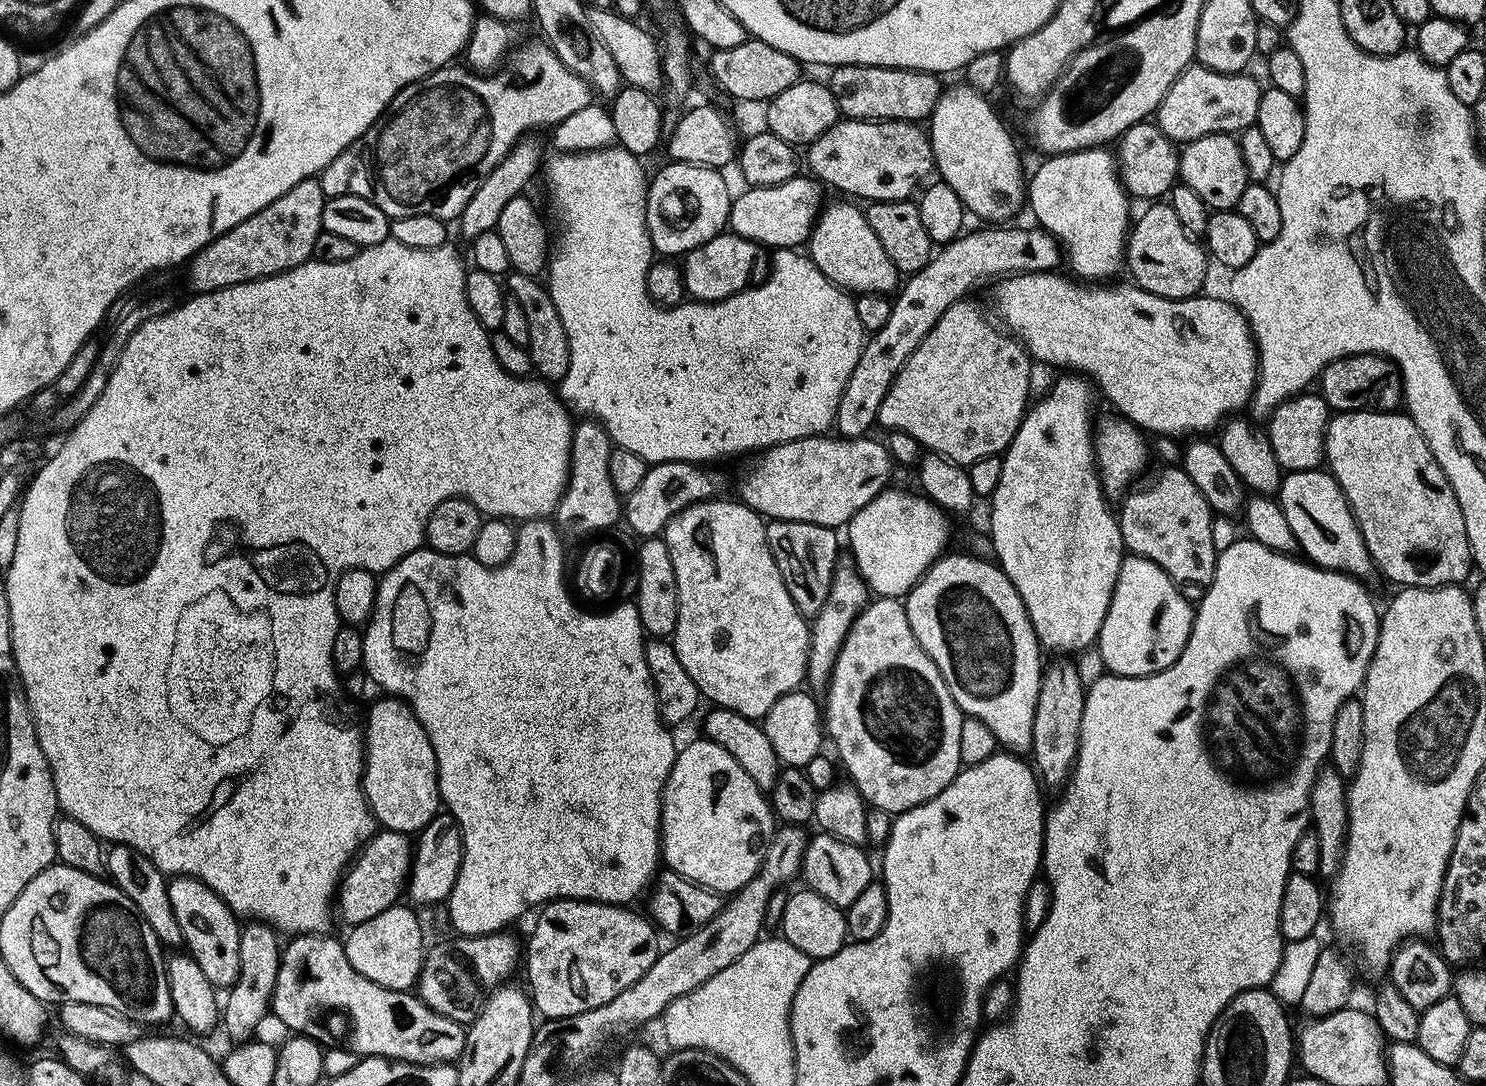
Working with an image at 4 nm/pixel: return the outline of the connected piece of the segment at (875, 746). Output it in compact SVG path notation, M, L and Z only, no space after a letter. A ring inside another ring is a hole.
M873 599L857 614L836 655L826 695L830 744L836 747L835 755L843 771L844 768L848 771L847 779L855 784L865 805L889 814L905 812L942 794L960 773L958 745L965 715L954 702L938 666L922 650L918 638L914 638L910 618L899 599Z

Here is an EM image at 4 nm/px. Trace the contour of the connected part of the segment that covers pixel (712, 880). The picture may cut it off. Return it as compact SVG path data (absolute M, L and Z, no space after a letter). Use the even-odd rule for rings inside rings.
M707 738L699 739L677 751L668 780L664 783L664 799L660 802L662 860L671 871L711 892L735 894L754 879L764 864L764 855L774 839L773 807L754 778L750 778L750 774L746 774L746 770L742 770L722 746Z

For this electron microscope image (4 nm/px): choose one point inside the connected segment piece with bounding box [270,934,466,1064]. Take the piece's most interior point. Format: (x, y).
(317, 993)

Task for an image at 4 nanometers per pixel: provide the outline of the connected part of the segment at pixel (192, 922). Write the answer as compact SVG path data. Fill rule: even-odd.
M172 876L167 881L170 906L181 927L181 938L187 955L198 962L202 974L218 989L230 986L238 978L238 946L241 921L226 902L210 886L193 876Z

